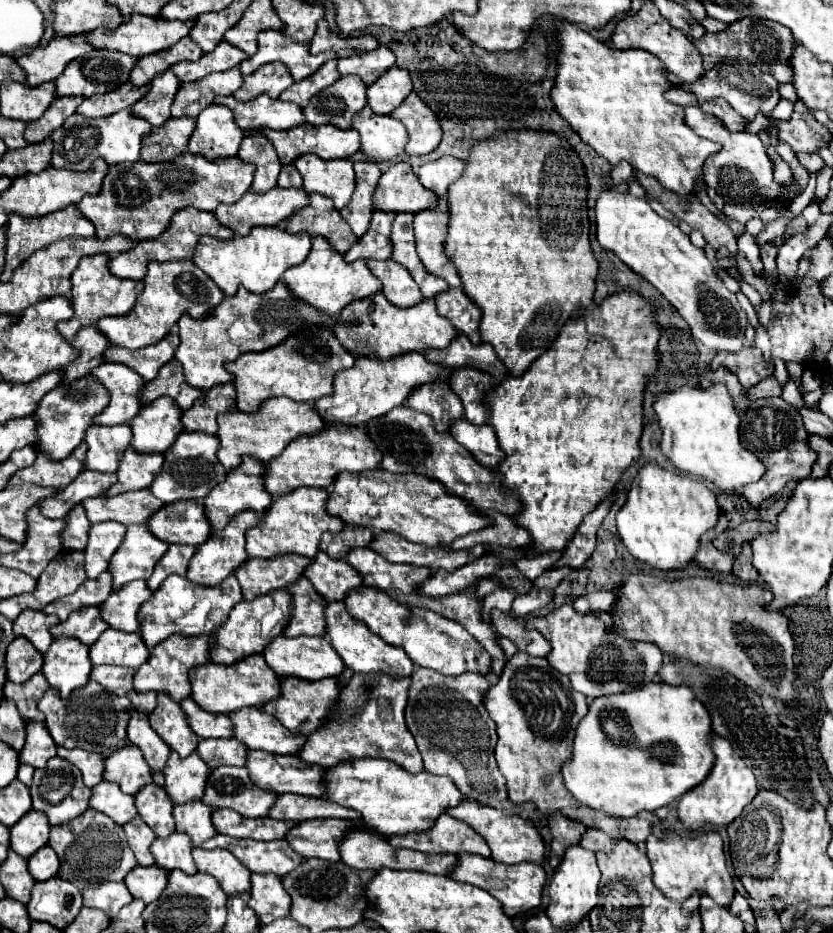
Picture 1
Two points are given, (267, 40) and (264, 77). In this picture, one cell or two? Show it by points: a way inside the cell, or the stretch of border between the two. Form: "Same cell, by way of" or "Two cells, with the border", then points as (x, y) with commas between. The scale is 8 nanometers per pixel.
Two cells, with the border (243, 78), (246, 78), (250, 73), (262, 67), (262, 65), (279, 61), (288, 68), (295, 82)

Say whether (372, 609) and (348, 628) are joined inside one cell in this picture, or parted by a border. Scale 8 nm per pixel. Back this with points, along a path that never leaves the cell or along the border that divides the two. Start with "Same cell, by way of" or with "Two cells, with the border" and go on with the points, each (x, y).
Two cells, with the border (343, 601), (346, 611), (352, 619), (364, 622), (378, 637), (382, 637), (390, 645), (404, 649), (416, 668)

